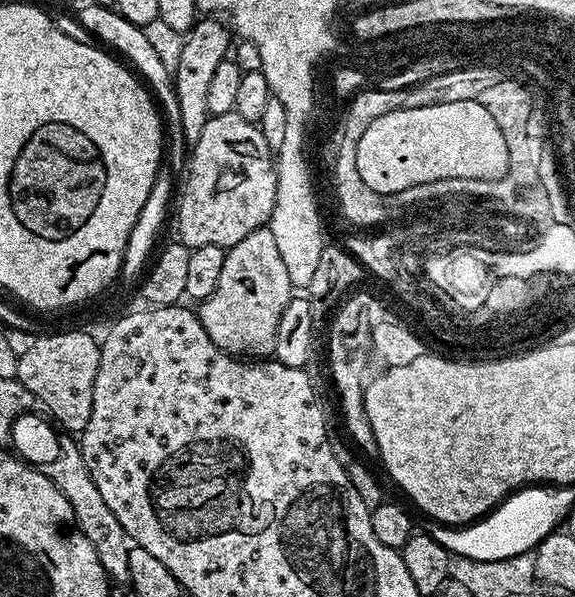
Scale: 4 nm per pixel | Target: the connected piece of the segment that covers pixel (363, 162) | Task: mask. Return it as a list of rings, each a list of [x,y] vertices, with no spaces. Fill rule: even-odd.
[[[478,100],[468,102],[444,102],[419,108],[397,108],[384,118],[376,118],[360,146],[356,146],[356,170],[368,186],[380,196],[396,191],[408,190],[409,187],[424,183],[439,182],[441,179],[476,179],[498,182],[508,170],[508,146],[504,146],[504,134],[488,110]]]

